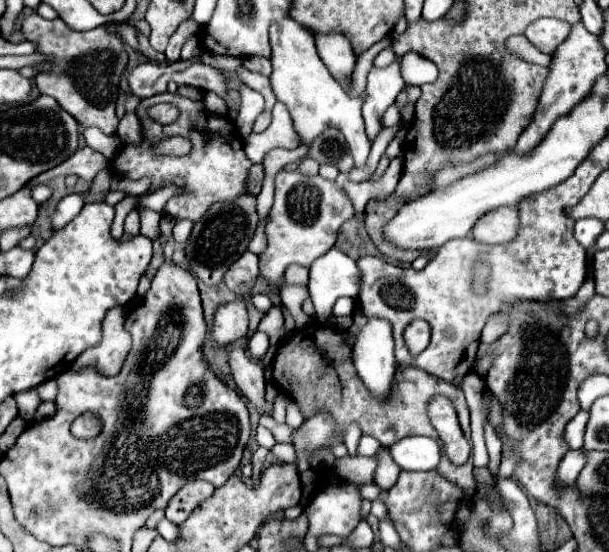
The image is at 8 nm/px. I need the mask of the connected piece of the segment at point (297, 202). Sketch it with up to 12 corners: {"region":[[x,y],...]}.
{"region":[[276,175],[260,273],[310,267],[356,211],[336,181]]}

